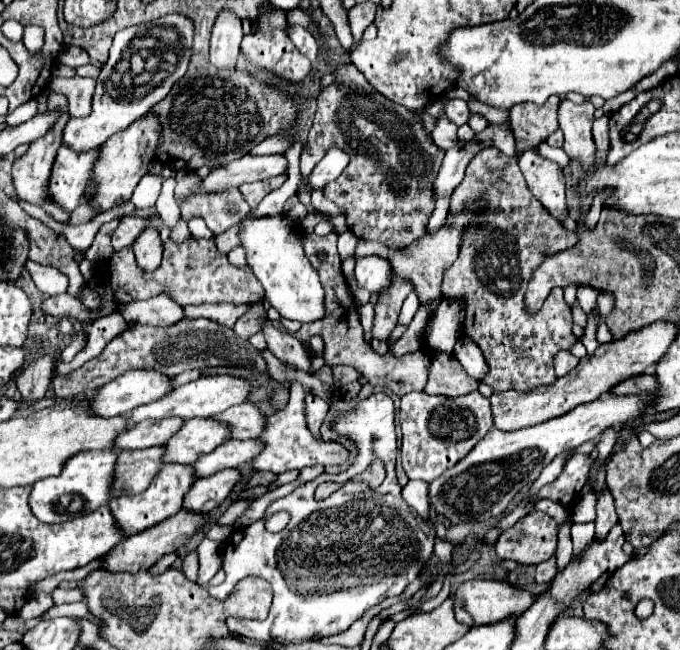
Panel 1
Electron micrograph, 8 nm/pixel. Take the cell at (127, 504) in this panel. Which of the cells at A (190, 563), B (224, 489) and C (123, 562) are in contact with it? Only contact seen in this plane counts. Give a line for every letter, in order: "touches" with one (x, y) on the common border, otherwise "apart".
A: apart
B: touches (188, 493)
C: touches (155, 524)

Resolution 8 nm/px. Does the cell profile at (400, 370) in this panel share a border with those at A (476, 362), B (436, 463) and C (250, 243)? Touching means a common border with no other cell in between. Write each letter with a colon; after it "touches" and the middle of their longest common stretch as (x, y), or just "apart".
A: apart
B: touches (412, 391)
C: touches (318, 280)

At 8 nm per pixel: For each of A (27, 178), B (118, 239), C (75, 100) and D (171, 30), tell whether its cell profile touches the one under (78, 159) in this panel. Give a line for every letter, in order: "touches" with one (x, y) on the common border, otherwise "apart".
A: touches (49, 184)
B: apart
C: apart
D: touches (77, 150)

